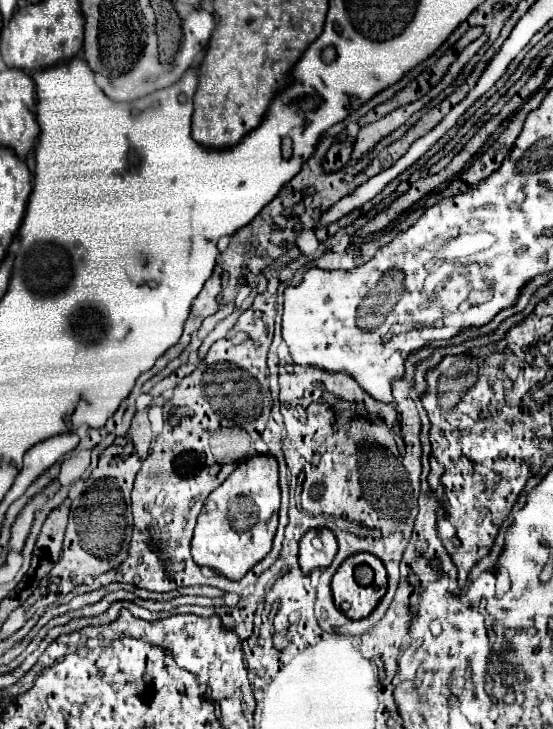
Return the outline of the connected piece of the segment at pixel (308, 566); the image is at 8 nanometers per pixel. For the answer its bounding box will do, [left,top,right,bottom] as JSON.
[300,528,336,574]

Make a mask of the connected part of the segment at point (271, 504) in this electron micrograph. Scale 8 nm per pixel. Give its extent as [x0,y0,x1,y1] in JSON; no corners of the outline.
[192,456,280,580]

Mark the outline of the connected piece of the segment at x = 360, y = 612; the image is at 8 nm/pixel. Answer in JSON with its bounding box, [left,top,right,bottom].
[332,552,388,620]

